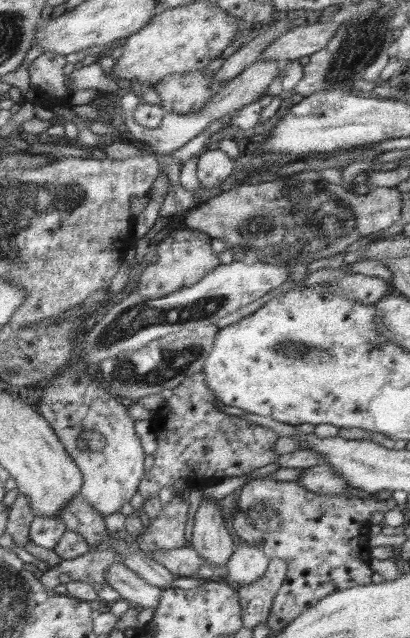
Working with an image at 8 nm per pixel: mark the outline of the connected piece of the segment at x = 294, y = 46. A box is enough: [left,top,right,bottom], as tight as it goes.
[258,21,340,65]

